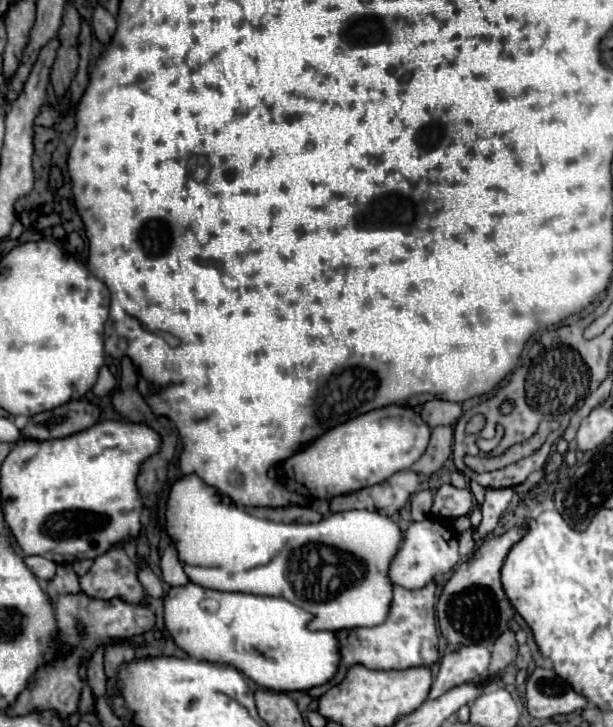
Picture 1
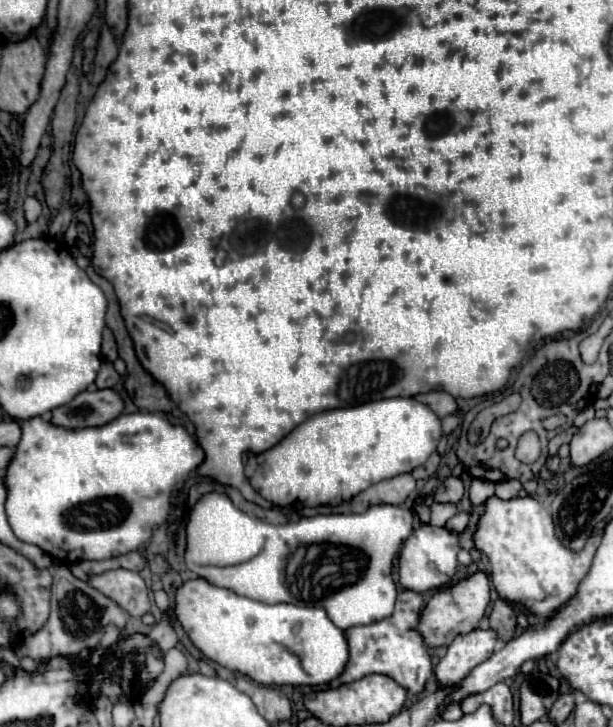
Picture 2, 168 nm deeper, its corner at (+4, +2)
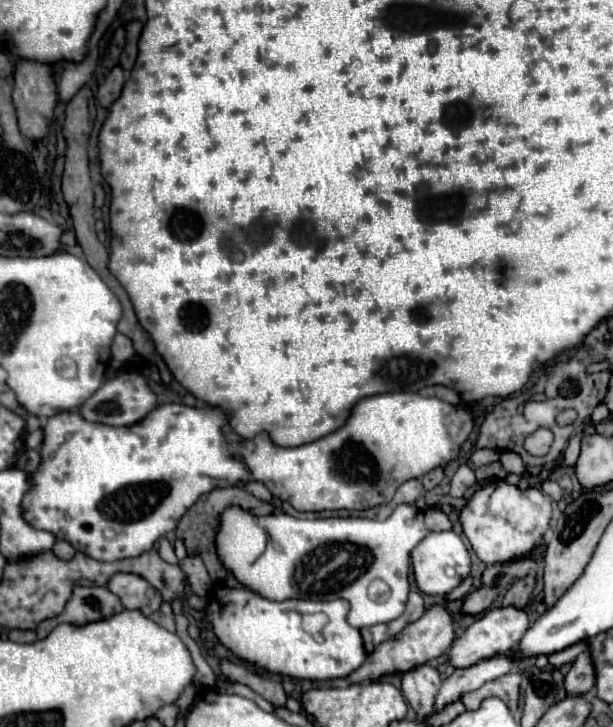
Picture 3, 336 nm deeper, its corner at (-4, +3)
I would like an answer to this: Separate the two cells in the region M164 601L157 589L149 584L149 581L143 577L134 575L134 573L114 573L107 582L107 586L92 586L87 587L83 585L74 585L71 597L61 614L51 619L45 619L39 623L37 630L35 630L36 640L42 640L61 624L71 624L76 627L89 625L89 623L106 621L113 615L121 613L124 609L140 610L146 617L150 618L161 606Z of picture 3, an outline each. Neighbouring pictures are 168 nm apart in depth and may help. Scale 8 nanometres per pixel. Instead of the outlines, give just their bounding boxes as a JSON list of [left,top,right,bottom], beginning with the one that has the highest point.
[[107,572,164,618],[35,585,123,640]]

